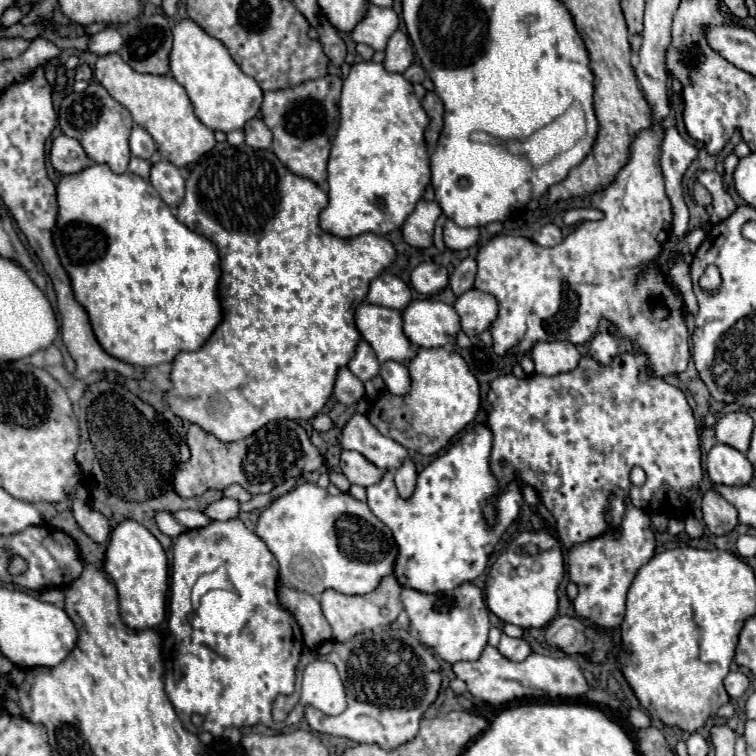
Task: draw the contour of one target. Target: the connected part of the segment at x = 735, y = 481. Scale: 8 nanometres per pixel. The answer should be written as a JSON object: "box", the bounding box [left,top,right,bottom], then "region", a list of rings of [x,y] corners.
{"box":[706,443,754,487],"region":[[[716,443],[706,455],[706,473],[712,483],[744,487],[752,481],[754,469],[744,453]]]}

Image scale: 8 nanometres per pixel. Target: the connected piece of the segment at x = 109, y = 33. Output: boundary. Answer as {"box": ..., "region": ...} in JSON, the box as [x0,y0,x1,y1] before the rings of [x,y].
{"box":[88,27,122,55],"region":[[[106,27],[106,29],[90,35],[90,41],[88,41],[88,49],[96,55],[116,53],[116,51],[120,51],[120,45],[122,45],[122,37],[116,27]]]}

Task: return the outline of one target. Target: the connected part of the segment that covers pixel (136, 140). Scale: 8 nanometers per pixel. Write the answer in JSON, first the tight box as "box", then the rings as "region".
{"box":[130,127,156,159],"region":[[[134,127],[132,135],[130,135],[130,151],[134,157],[140,159],[150,159],[156,151],[156,143],[152,139],[152,135],[144,129],[144,127]]]}

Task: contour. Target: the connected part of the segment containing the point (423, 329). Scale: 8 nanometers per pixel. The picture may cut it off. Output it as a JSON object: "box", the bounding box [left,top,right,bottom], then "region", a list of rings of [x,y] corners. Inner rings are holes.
{"box":[404,301,460,347],"region":[[[412,301],[404,311],[404,333],[416,347],[454,345],[460,331],[456,309],[442,301]]]}

